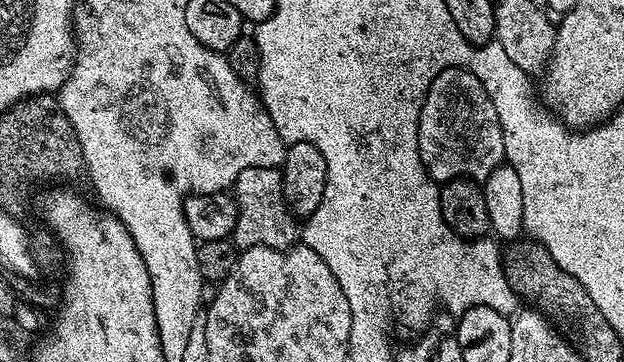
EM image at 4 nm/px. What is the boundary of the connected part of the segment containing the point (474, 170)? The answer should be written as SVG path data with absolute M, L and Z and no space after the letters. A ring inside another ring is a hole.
M446 68L441 70L441 74L437 74L437 78L433 78L433 82L429 86L427 96L423 99L423 109L419 115L419 153L423 155L423 164L427 167L428 176L436 182L446 182L460 178L470 178L476 182L483 182L496 167L504 163L504 150L505 142L501 134L501 118L497 118L497 109L493 106L493 102L489 98L489 94L482 82L467 68Z

